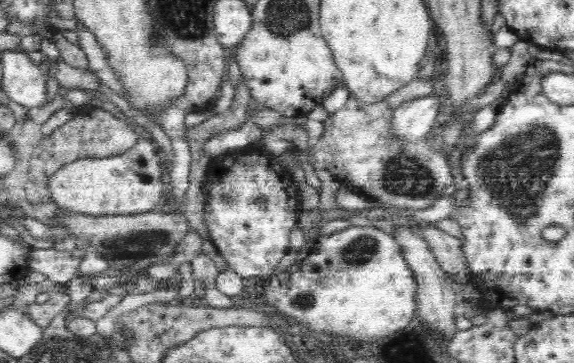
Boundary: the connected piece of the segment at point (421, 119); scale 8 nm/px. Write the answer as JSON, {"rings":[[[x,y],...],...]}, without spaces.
{"rings":[[[438,92],[432,95],[401,102],[393,110],[393,137],[401,140],[417,141],[423,139],[434,127],[440,115]]]}

